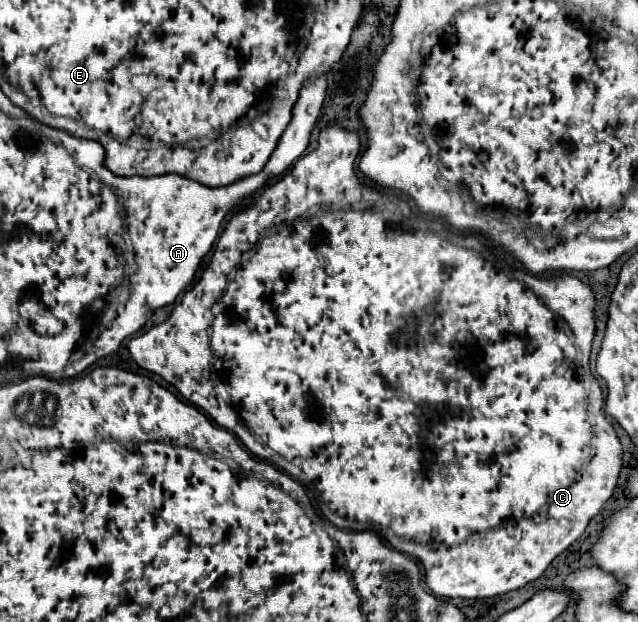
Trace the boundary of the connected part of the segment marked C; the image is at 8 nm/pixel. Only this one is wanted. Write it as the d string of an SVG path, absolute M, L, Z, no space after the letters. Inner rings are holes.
M334 124L322 128L316 150L296 160L286 176L282 176L276 184L266 186L250 206L242 208L228 220L224 232L218 238L214 256L200 280L192 284L192 288L182 296L180 304L162 324L152 326L140 336L134 336L128 342L128 350L140 368L162 376L180 392L184 400L190 400L192 406L204 410L218 426L234 432L234 436L238 436L238 440L244 442L252 454L262 460L272 460L272 464L292 474L308 490L316 492L322 514L334 526L344 530L372 530L392 544L394 550L418 560L428 576L426 586L436 596L490 598L518 590L530 580L540 578L550 562L584 534L590 518L596 516L604 502L612 496L622 468L622 444L614 426L604 416L600 384L588 366L596 332L596 296L588 284L572 274L524 278L520 268L510 264L504 254L500 254L498 248L492 248L484 238L480 242L478 234L472 234L470 248L466 236L464 244L456 244L452 232L446 224L442 224L442 220L428 216L426 222L426 214L412 206L410 200L362 184L354 170L358 152L358 132ZM360 200L364 206L372 208L352 208L358 206Z

